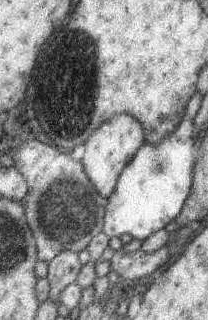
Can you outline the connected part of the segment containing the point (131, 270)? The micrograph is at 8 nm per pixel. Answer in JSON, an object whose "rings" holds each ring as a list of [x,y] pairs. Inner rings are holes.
{"rings":[[[166,244],[149,254],[141,249],[133,252],[121,252],[121,249],[118,249],[108,260],[110,270],[113,270],[118,277],[136,283],[141,277],[152,274],[159,266],[165,265],[169,255],[168,244]]]}

